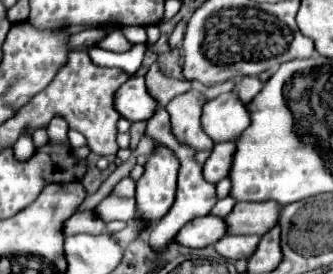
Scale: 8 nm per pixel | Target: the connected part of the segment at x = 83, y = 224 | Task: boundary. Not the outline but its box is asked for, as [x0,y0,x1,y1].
[63,212,105,236]

